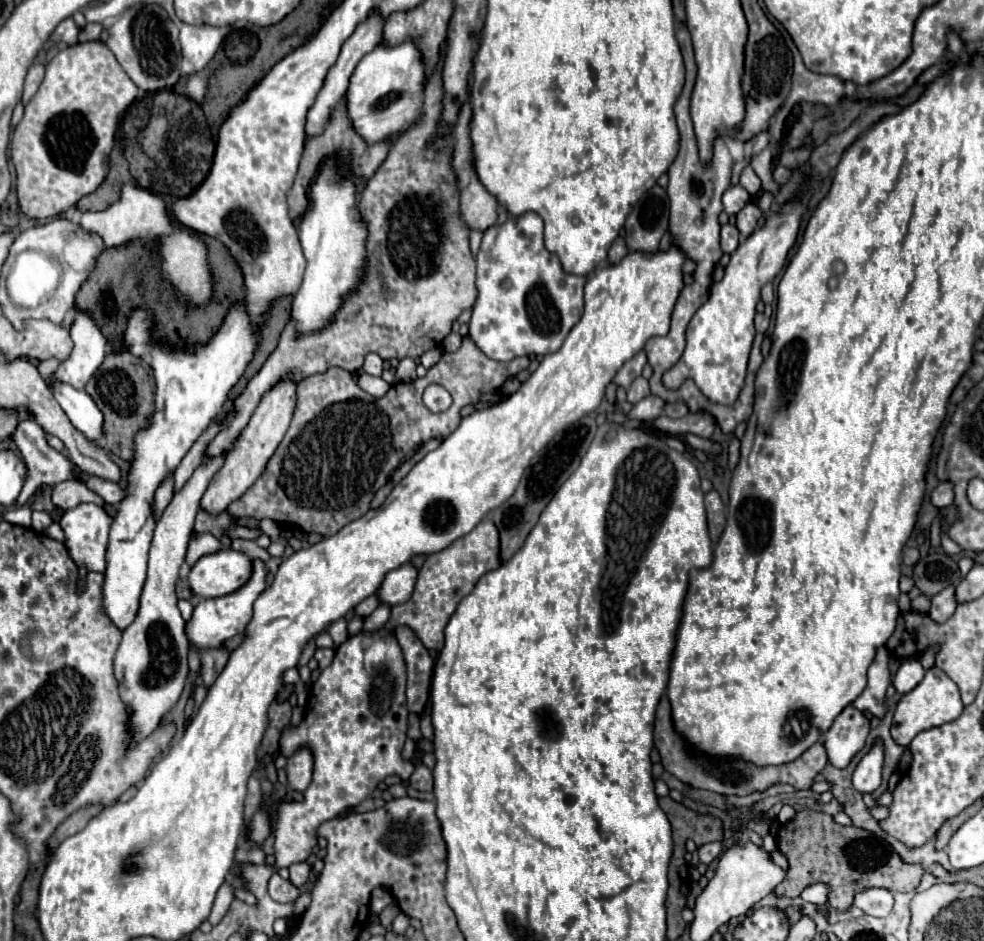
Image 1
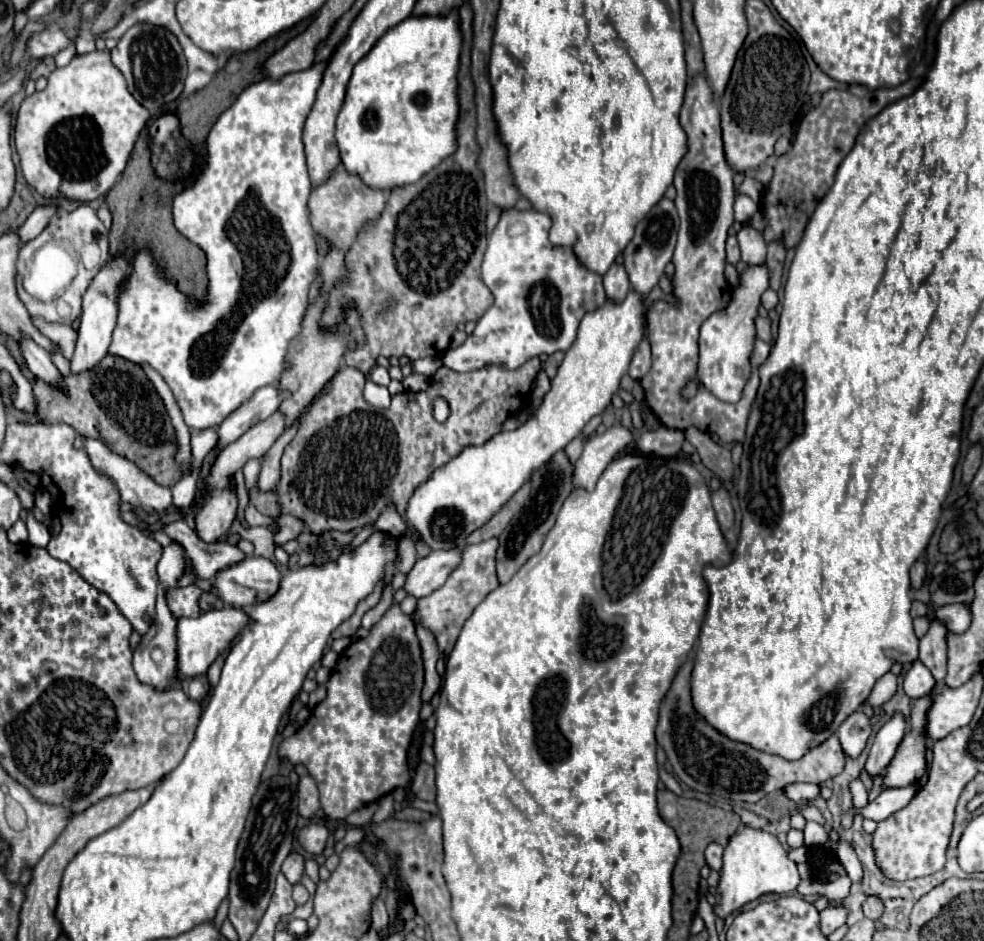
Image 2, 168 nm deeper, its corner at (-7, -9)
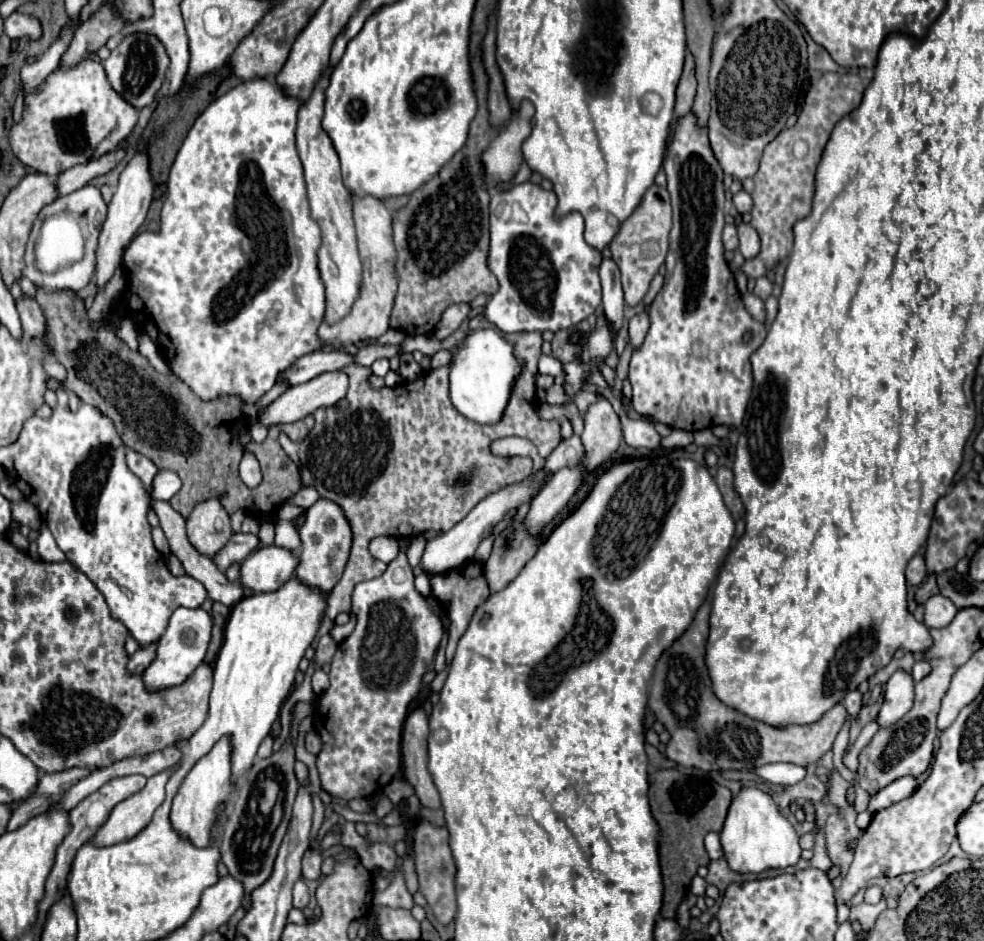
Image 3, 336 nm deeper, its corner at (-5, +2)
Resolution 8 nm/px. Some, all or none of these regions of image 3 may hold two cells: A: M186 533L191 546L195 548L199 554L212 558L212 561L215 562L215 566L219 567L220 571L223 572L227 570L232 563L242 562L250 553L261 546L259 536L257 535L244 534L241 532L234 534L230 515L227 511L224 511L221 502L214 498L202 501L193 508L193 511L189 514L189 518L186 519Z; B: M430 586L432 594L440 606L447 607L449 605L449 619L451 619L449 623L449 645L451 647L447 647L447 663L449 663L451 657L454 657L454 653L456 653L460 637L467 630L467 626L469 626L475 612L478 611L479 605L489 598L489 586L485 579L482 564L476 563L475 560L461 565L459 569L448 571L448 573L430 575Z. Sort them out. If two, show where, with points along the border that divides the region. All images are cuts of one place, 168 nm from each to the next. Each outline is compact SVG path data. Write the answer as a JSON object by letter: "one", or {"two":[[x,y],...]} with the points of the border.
{"A":{"two":[[234,534],[224,546],[214,558]]},"B":"one"}

